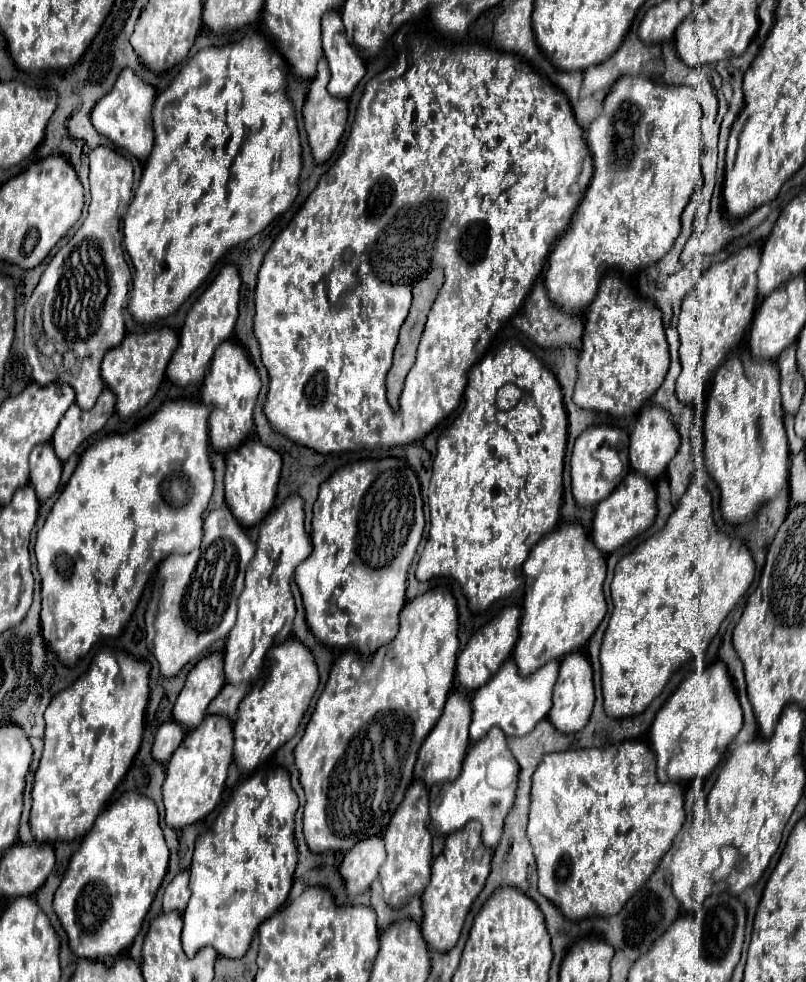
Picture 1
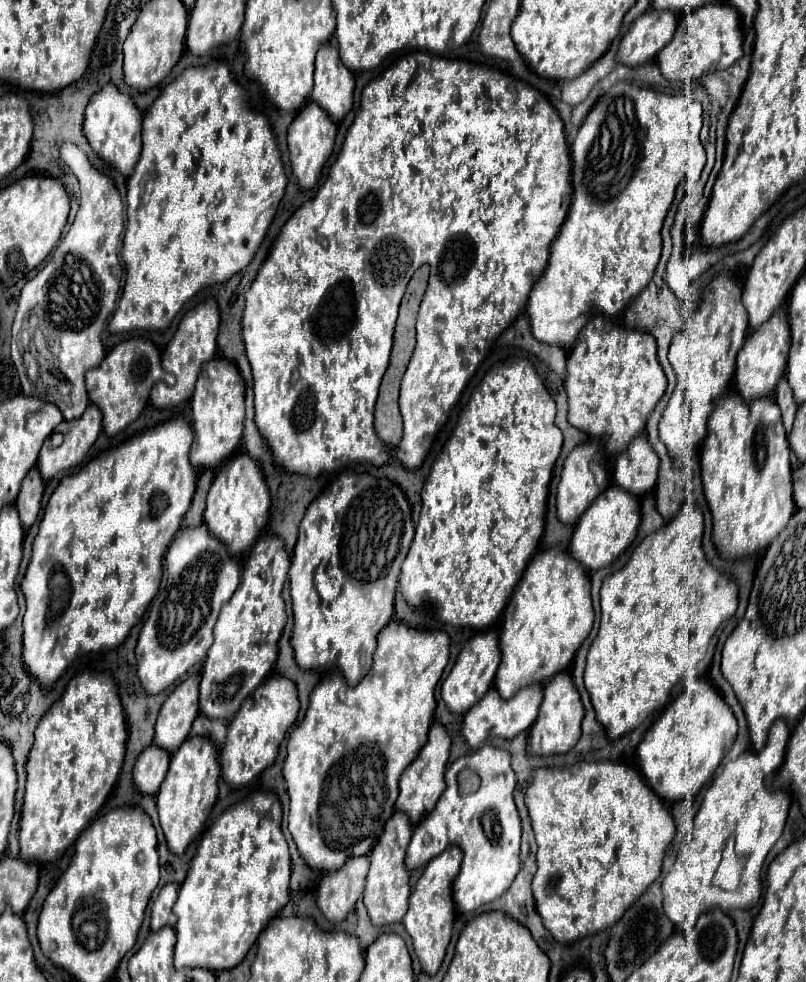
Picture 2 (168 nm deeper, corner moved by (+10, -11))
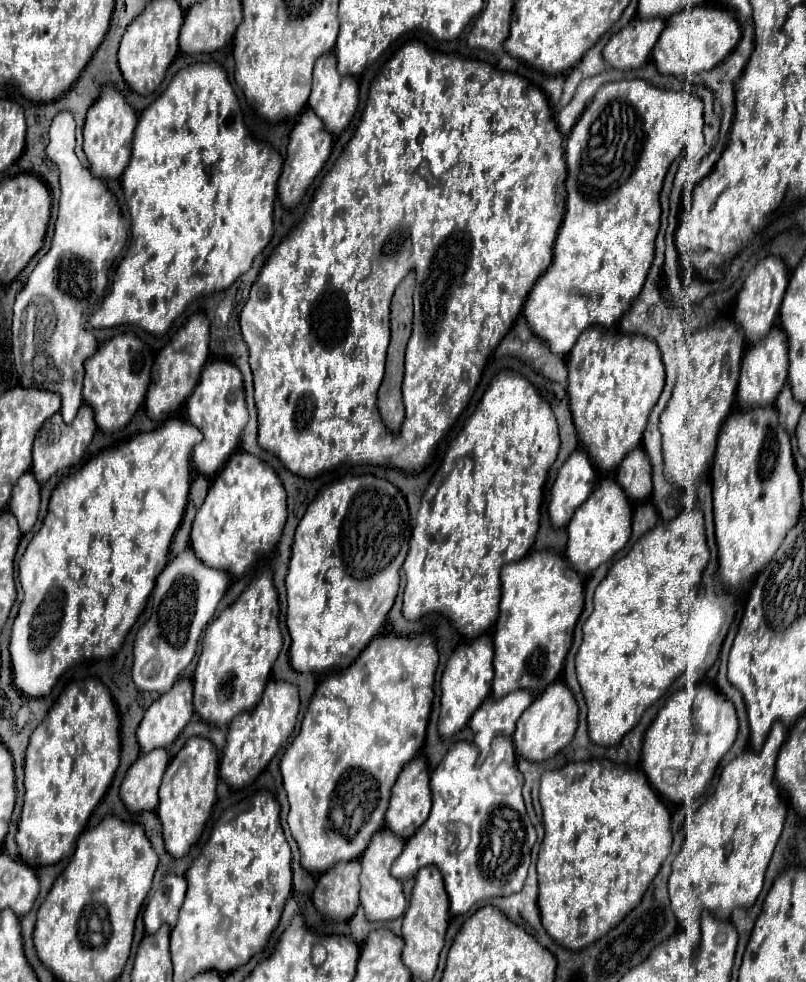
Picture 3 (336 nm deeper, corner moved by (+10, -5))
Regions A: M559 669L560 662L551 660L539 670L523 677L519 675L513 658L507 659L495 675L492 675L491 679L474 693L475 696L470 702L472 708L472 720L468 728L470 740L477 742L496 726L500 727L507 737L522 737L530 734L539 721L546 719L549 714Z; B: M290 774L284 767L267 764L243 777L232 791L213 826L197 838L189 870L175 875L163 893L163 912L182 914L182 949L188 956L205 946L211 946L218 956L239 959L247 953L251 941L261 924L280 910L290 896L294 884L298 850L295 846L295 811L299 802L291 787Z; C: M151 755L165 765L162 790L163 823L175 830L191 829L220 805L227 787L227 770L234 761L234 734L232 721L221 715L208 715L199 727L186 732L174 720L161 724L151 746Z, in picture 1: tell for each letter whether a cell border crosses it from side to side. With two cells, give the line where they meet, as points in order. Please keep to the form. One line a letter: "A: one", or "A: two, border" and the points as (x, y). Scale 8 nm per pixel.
A: one
B: two, border (189, 870), (187, 883), (189, 897), (182, 914)
C: two, border (186, 732), (168, 761), (164, 764)

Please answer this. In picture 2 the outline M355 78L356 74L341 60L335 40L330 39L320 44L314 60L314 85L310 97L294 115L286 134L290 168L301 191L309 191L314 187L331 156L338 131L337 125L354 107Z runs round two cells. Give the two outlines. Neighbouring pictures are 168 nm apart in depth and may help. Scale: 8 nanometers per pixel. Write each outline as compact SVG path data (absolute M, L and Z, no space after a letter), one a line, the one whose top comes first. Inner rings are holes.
M327 40L316 52L314 85L309 98L339 123L354 107L355 78L356 74L341 60L335 40Z
M308 98L305 105L298 110L294 115L294 119L288 127L288 134L286 134L286 142L289 151L289 160L291 162L290 168L292 175L298 183L299 189L308 190L314 187L319 176L331 156L333 146L335 146L336 134L338 131L338 123L330 117L330 114L325 113L317 102L313 102Z

